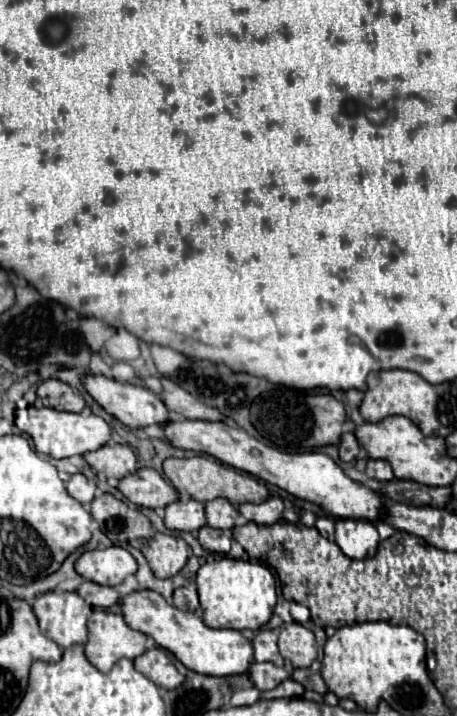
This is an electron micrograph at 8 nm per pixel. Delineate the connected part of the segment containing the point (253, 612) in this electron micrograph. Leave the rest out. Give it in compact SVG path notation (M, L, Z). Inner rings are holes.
M234 558L210 560L198 570L196 582L202 620L210 628L258 630L272 618L276 606L276 582L272 572L262 564L252 564Z

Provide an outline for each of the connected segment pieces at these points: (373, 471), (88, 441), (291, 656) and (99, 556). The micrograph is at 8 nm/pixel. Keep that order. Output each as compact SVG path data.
M368 460L366 476L374 478L378 482L390 482L394 478L392 468L390 468L390 464L386 460Z
M28 406L24 410L14 412L14 422L18 430L28 434L34 440L34 446L40 454L48 454L52 458L68 458L74 454L86 454L90 450L98 450L110 440L110 426L94 414L72 414L58 412L52 408L36 408Z
M298 622L282 624L278 628L278 646L280 654L294 668L308 668L318 656L318 646L312 630L304 628Z
M112 546L106 550L86 550L76 560L74 568L82 578L90 582L102 586L118 586L128 574L136 572L136 560L128 550Z

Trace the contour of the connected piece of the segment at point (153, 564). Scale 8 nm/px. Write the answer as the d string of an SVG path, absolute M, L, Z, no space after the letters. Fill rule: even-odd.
M154 534L154 540L142 544L142 554L158 578L176 576L188 560L188 544L170 534Z

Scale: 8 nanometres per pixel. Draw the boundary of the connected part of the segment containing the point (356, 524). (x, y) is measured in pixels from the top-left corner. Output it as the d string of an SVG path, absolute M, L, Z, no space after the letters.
M338 520L336 522L336 544L340 550L354 560L376 554L378 548L376 526L368 520Z

